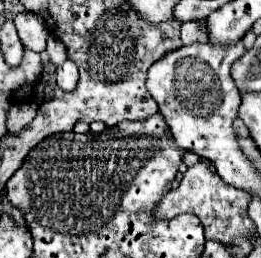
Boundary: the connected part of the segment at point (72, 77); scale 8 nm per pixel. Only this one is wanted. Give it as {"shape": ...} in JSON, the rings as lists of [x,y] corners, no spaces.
{"shape":[[[69,59],[57,69],[57,85],[59,85],[59,89],[63,89],[63,91],[73,91],[75,87],[77,87],[77,83],[79,83],[79,73],[77,73],[77,67],[75,67],[75,63],[71,63]]]}

